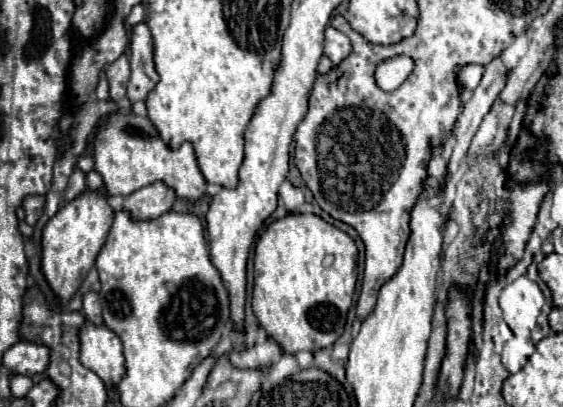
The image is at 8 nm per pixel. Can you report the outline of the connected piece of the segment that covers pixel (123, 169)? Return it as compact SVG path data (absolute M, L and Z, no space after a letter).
M114 111L102 119L100 129L96 131L96 137L92 141L92 157L94 169L102 175L104 187L112 195L126 197L132 191L154 181L164 181L166 185L174 187L178 197L192 201L200 199L206 193L206 179L196 165L194 147L190 143L182 143L178 149L170 149L154 129L152 121L132 111Z

